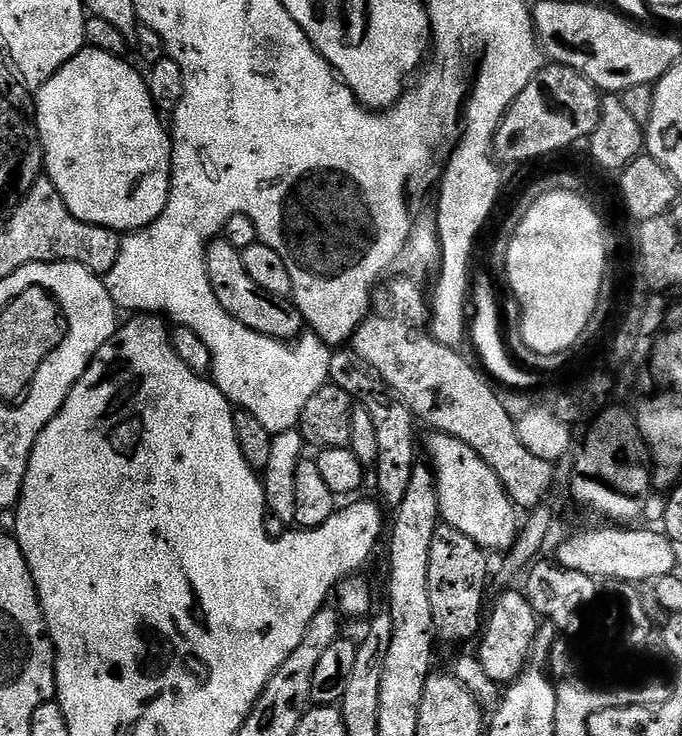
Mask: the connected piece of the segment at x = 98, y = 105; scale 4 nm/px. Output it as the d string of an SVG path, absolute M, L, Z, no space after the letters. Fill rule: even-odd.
M85 47L77 56L70 58L70 62L63 64L38 89L34 96L36 128L40 131L40 144L44 147L44 167L47 179L54 182L58 194L62 194L62 202L66 202L66 206L70 210L70 214L74 214L74 218L78 218L82 222L90 222L98 226L112 228L121 234L137 232L140 228L150 226L150 222L154 222L158 218L158 214L162 214L162 210L166 210L166 202L170 194L170 186L172 185L172 137L165 121L164 124L160 121L162 119L160 109L157 108L150 98L150 90L148 89L145 73L143 71L139 72L134 65L127 64L126 61L127 59L124 56L106 54L97 48Z

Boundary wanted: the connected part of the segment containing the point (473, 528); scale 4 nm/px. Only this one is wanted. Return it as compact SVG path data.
M437 432L432 436L428 442L428 452L438 486L441 521L454 526L456 530L461 530L462 534L473 539L475 544L485 551L501 550L501 552L507 552L512 548L516 537L519 536L520 517L517 516L519 513L515 504L512 503L505 488L501 486L500 479L494 474L494 470L485 464L485 460L461 439Z

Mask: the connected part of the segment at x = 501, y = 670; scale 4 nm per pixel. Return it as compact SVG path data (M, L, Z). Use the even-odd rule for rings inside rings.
M523 591L506 592L498 597L496 605L493 608L491 605L478 636L478 645L480 644L478 659L485 674L501 686L507 686L513 680L520 679L525 668L529 667L537 631L537 614Z

